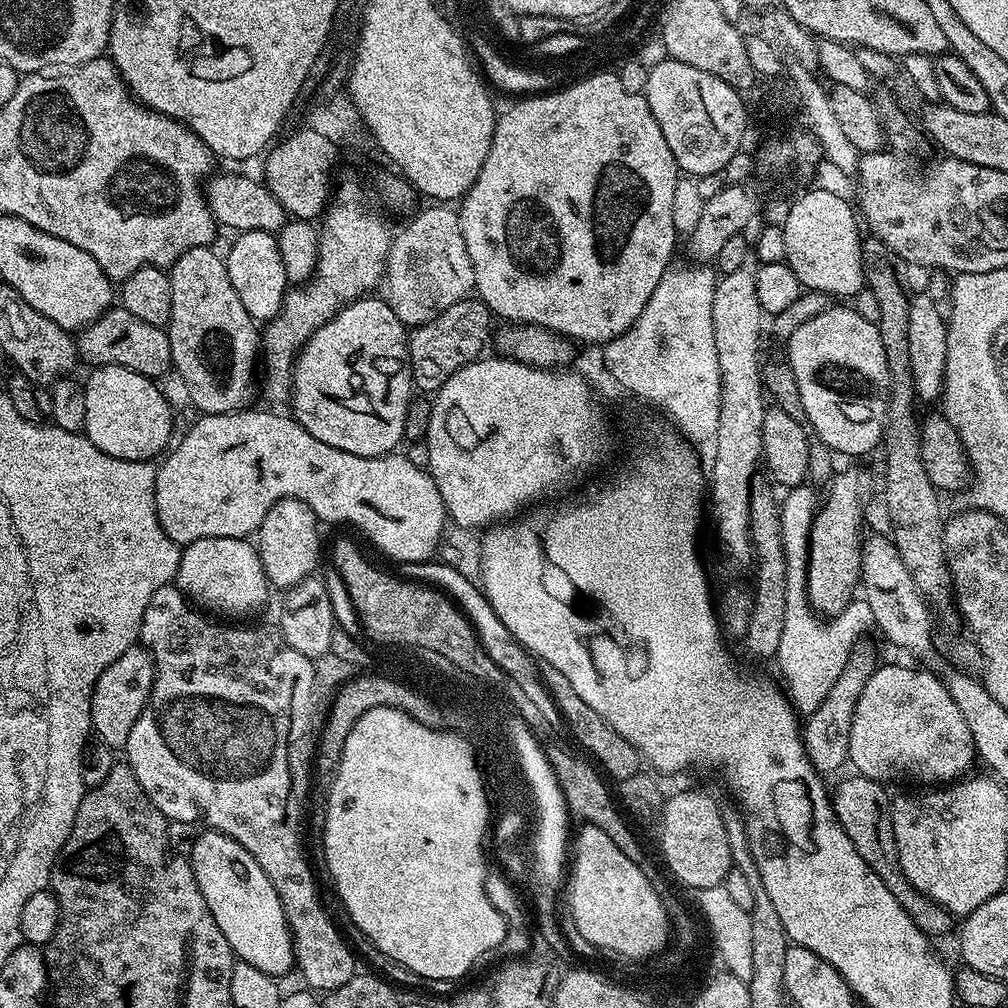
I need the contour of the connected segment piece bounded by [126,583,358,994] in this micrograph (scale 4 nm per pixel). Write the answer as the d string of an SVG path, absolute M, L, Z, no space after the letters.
M170 583L154 590L146 614L142 614L139 643L152 655L156 676L152 680L148 705L130 730L126 762L134 770L134 778L138 778L150 802L154 802L169 821L204 824L200 826L226 834L241 844L258 866L262 866L262 874L266 874L274 890L278 890L288 929L292 931L295 967L298 972L300 968L309 984L305 985L320 994L333 992L357 975L357 957L320 901L320 892L316 889L312 868L304 857L302 842L294 838L291 827L280 823L286 816L290 793L290 764L285 763L284 750L289 719L288 696L296 680L308 684L308 659L298 654L279 631L211 624L195 611L200 613L177 585Z

